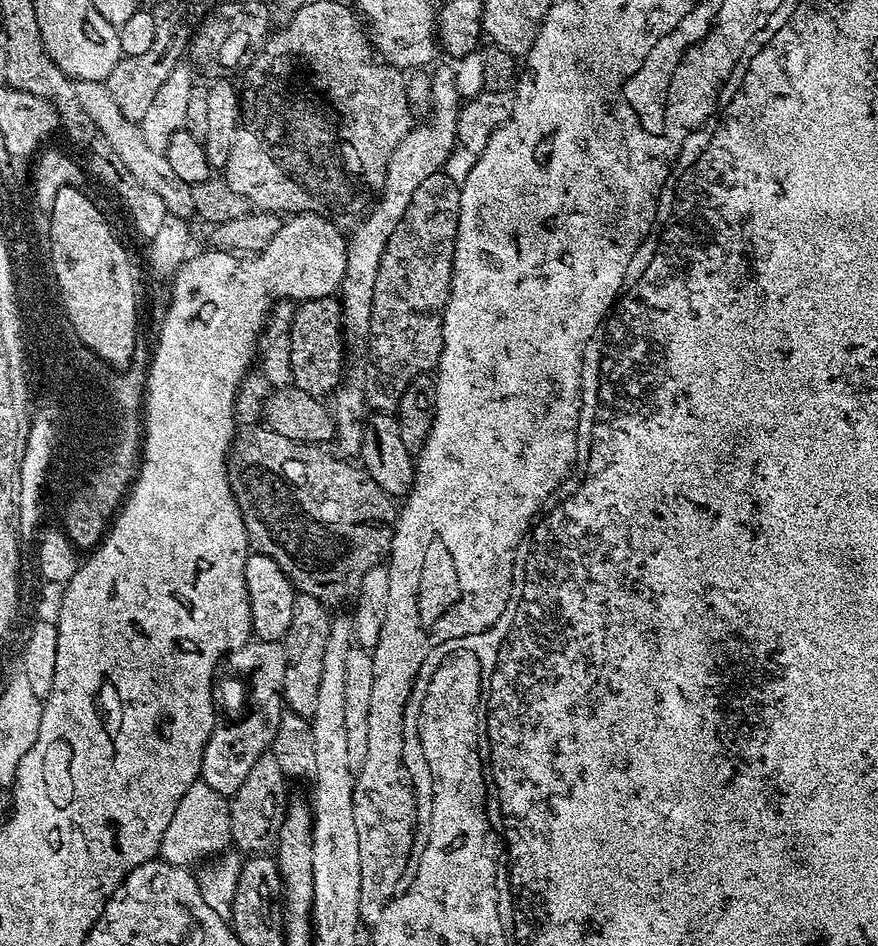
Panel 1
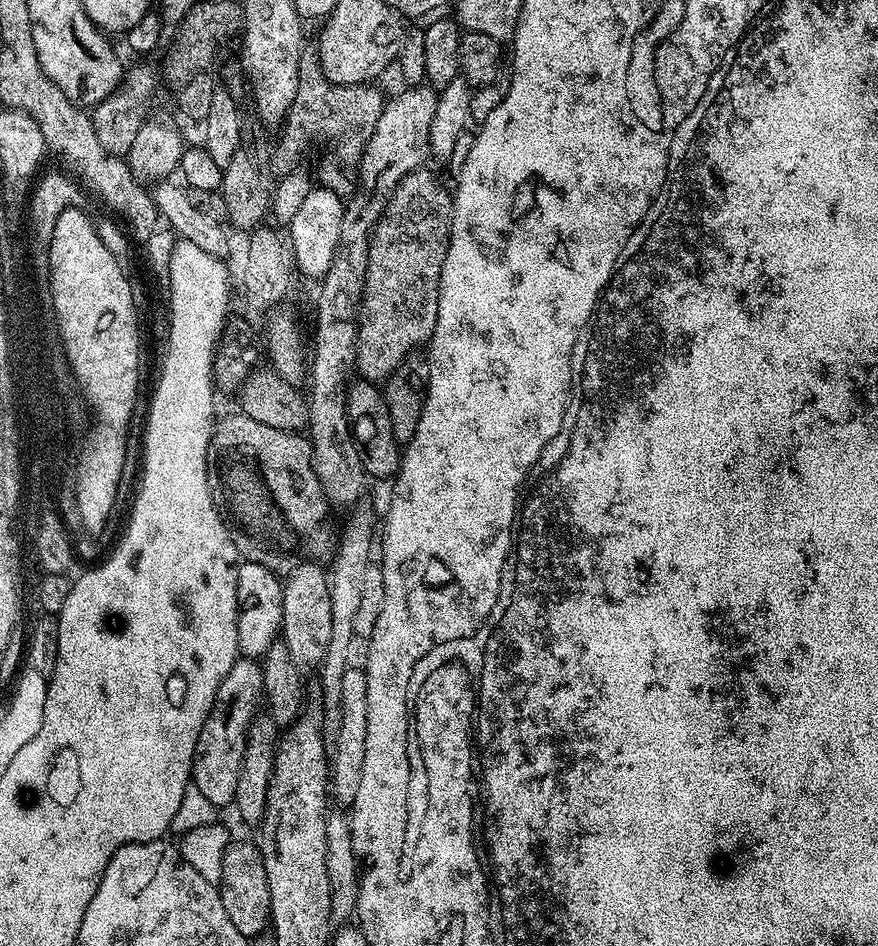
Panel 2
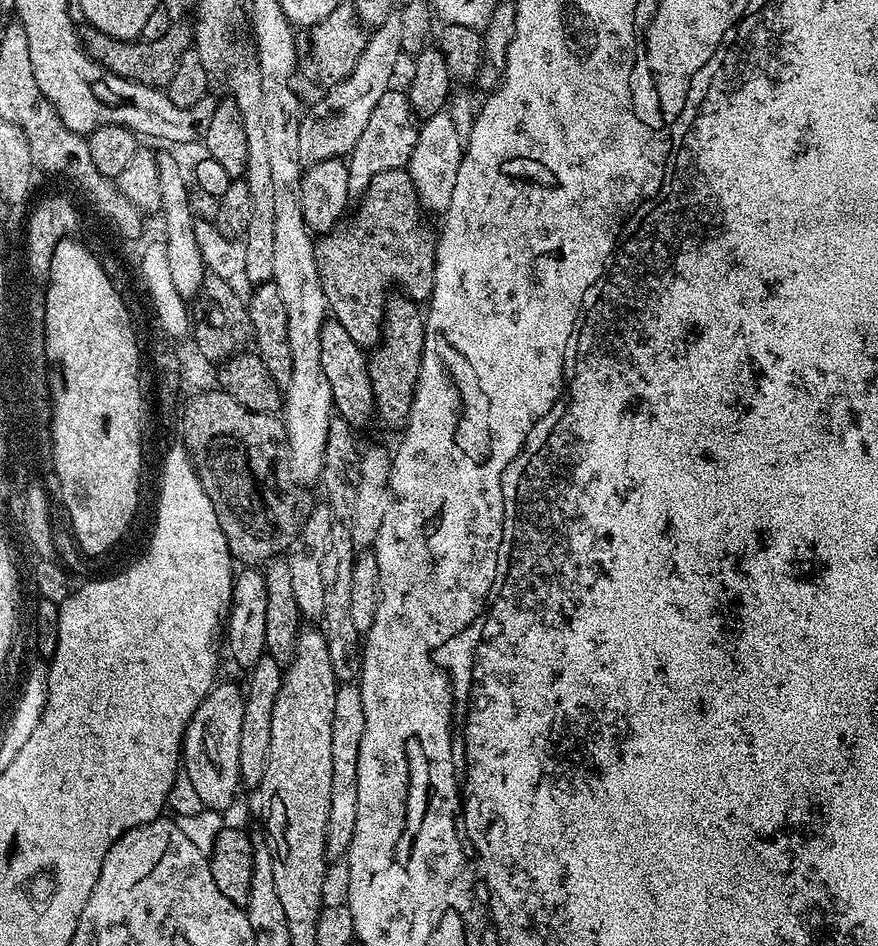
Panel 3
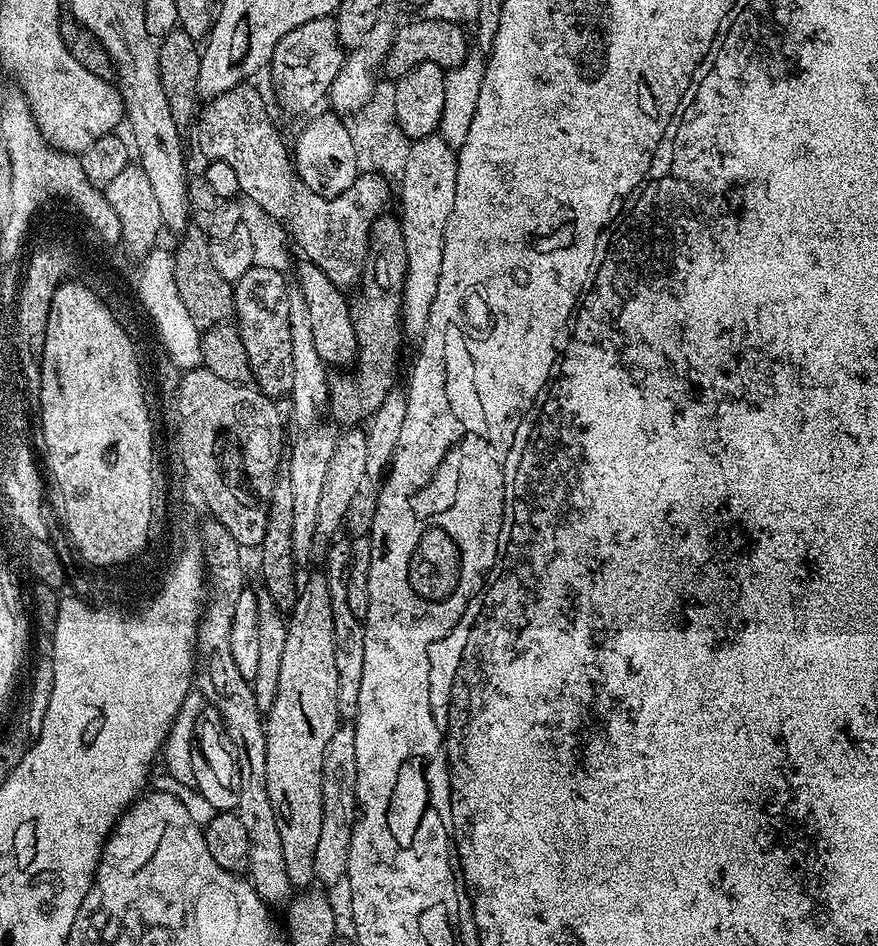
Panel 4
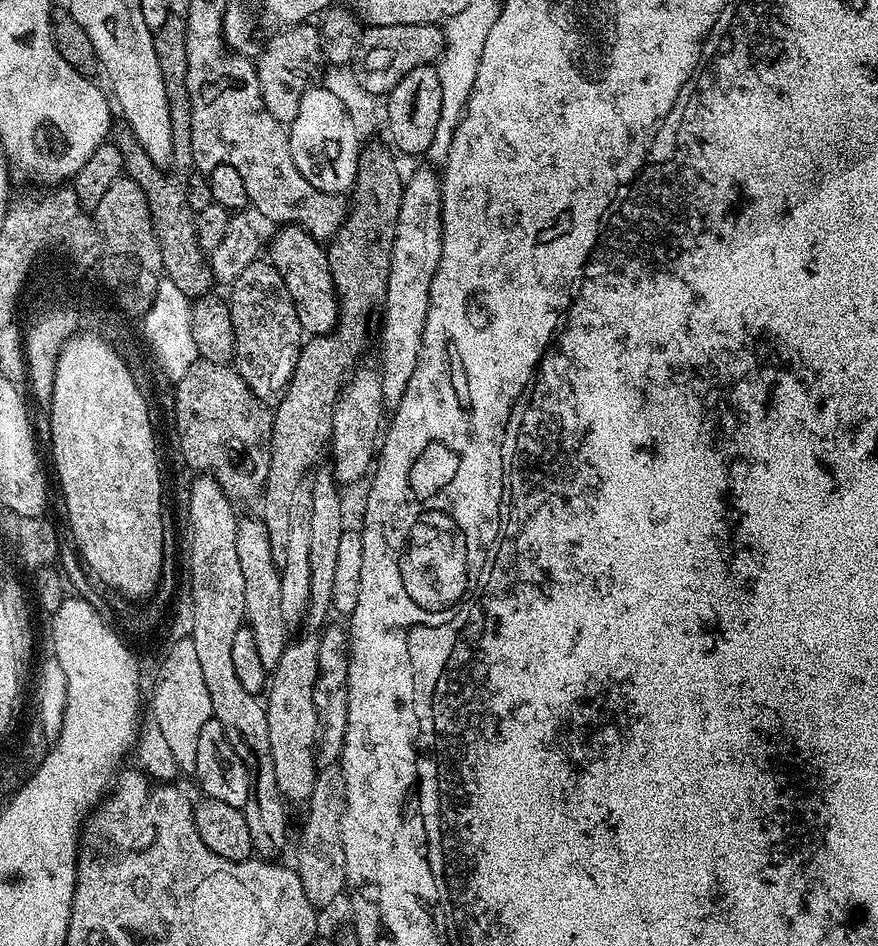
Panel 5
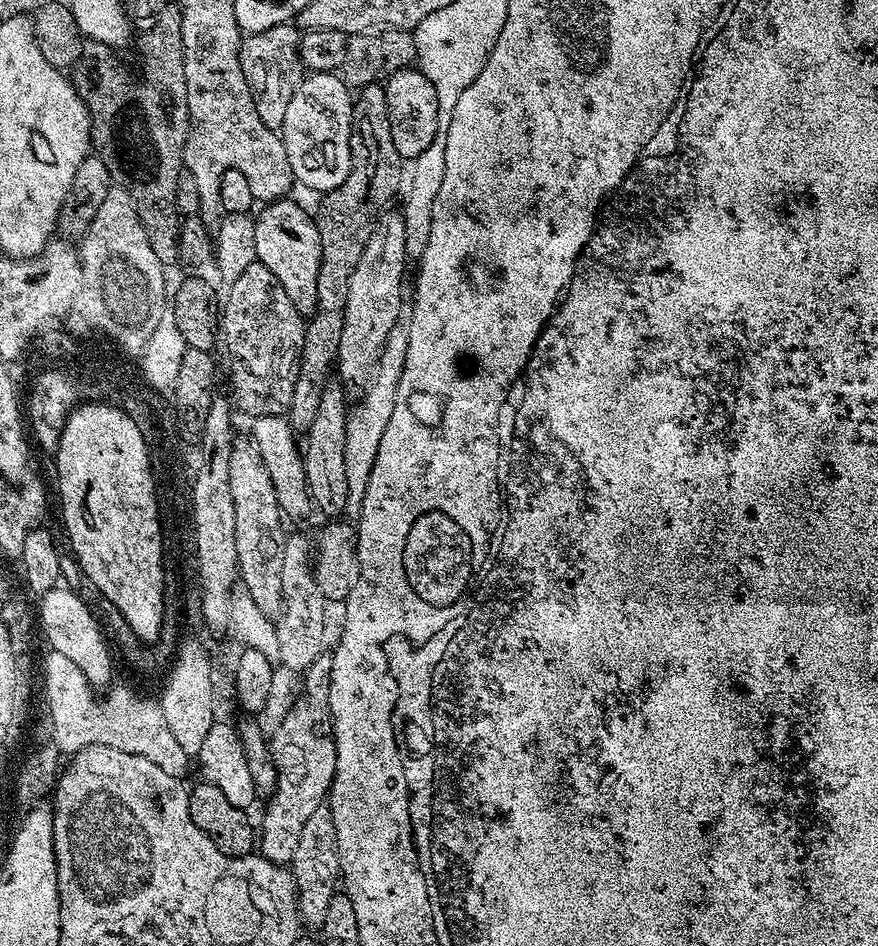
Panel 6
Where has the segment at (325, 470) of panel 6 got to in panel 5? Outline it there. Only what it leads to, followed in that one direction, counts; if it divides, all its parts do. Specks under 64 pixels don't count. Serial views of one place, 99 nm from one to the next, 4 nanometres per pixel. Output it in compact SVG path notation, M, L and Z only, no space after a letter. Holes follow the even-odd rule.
M317 471L311 477L310 500L310 598L302 620L310 631L291 641L284 649L276 668L271 669L270 683L266 688L266 711L270 730L270 758L274 758L274 778L278 778L278 790L285 801L303 805L314 790L318 771L318 733L320 715L314 706L314 682L318 678L317 635L333 611L334 569L338 566L338 546L342 546L344 504L340 501L341 485L331 471Z

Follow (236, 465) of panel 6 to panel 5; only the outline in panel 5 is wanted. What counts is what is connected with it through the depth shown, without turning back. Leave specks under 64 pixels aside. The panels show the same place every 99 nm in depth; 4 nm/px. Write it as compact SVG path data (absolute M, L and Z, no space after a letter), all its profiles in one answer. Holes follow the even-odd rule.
M241 519L236 529L238 530L238 562L242 566L242 578L246 581L246 610L244 611L246 624L254 634L254 642L258 645L262 666L271 670L278 666L284 649L290 643L290 635L288 636L290 616L282 610L280 564L272 553L270 534L266 530L263 519Z

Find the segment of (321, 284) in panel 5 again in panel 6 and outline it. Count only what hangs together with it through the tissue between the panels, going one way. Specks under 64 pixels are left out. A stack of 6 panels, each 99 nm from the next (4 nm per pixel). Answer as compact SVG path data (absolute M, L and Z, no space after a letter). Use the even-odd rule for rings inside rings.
M281 198L263 205L260 213L257 211L254 216L254 250L259 264L266 266L274 278L278 278L278 283L282 285L282 290L286 290L286 295L290 297L290 302L294 302L294 310L305 318L310 318L316 312L318 306L318 266L322 258L322 242L318 238L318 226L315 219L300 204L295 204L292 198Z

